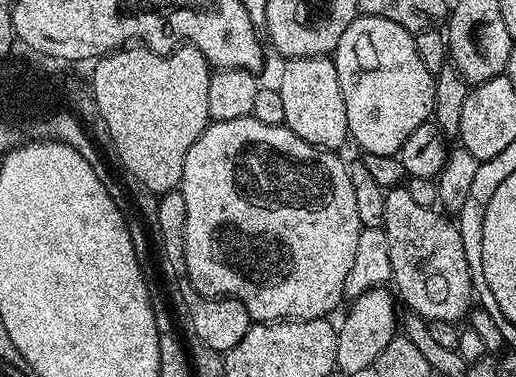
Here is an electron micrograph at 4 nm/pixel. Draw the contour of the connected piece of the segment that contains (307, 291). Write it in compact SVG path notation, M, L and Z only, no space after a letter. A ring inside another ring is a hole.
M253 116L213 121L195 139L187 159L183 163L183 179L179 186L183 200L187 203L187 223L185 224L185 275L192 292L201 297L234 297L247 307L254 322L305 321L328 318L332 309L346 296L347 275L351 275L351 263L359 247L362 223L355 207L355 187L351 187L349 166L340 161L336 152L320 149L295 135L283 125L259 123Z

